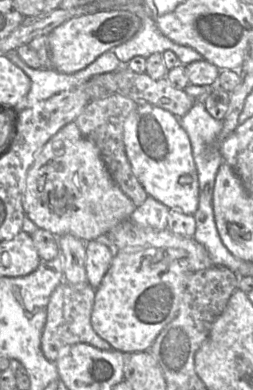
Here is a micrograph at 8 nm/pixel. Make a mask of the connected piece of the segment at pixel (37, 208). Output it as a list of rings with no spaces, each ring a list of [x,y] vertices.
[[[71,122],[63,126],[36,154],[27,173],[23,209],[26,217],[39,229],[47,230],[57,237],[71,234],[87,243],[107,235],[116,225],[128,219],[136,206],[110,176],[97,145]]]

